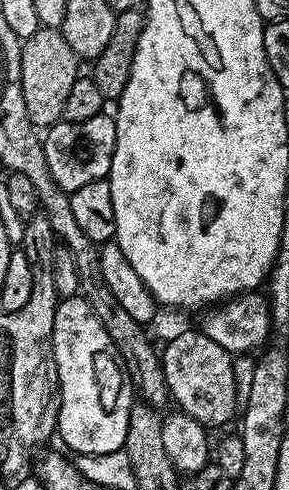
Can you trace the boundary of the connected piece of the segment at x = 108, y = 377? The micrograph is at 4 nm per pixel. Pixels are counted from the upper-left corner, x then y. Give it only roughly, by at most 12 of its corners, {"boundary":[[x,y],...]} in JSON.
{"boundary":[[83,295],[54,311],[60,437],[128,440],[133,386]]}

